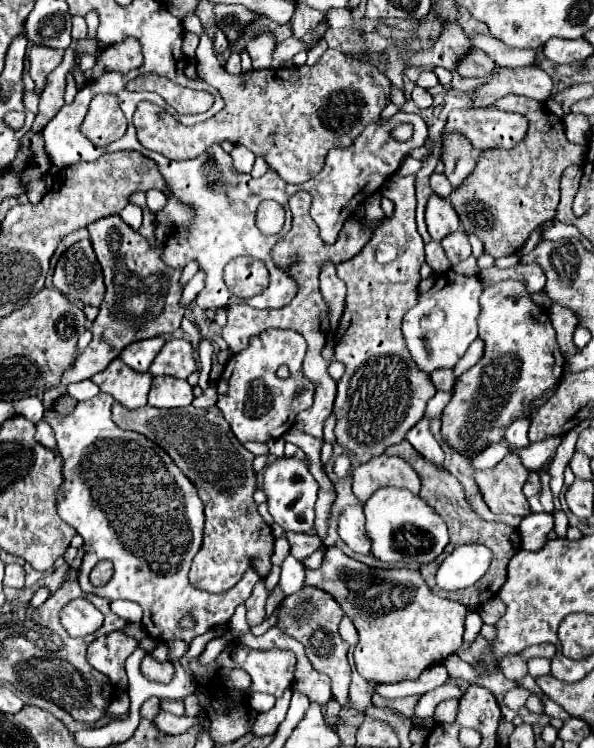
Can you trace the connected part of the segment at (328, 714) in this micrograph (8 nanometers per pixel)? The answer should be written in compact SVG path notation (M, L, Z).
M329 700L329 702L325 704L325 726L327 726L327 728L335 730L335 724L337 724L337 720L339 720L339 710L341 710L341 706L339 706L335 700Z

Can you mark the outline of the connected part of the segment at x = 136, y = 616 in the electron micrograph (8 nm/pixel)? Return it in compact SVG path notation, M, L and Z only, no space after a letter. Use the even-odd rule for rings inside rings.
M113 600L111 610L117 612L127 622L141 622L141 608L135 602L125 602L125 600Z

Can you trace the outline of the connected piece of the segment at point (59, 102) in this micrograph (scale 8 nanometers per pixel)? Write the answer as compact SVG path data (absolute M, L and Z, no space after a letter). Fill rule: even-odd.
M65 54L61 64L47 76L47 84L39 96L39 114L33 122L31 132L41 132L45 122L51 120L51 116L65 104L63 94L65 94L65 74L73 66L73 54Z

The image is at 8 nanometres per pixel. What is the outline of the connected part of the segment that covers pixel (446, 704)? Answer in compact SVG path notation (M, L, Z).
M449 698L449 700L443 700L443 702L437 704L433 718L435 718L437 724L455 722L457 712L459 712L459 698Z

